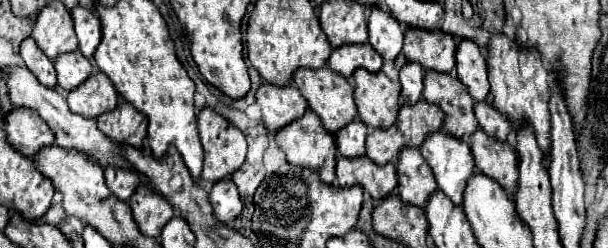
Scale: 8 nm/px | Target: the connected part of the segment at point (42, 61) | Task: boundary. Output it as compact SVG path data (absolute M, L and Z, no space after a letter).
M26 38L20 44L20 56L24 58L24 64L34 72L34 76L48 88L56 88L58 78L56 78L56 68L54 62L42 54L42 50L38 48L38 44L34 42L34 38Z

